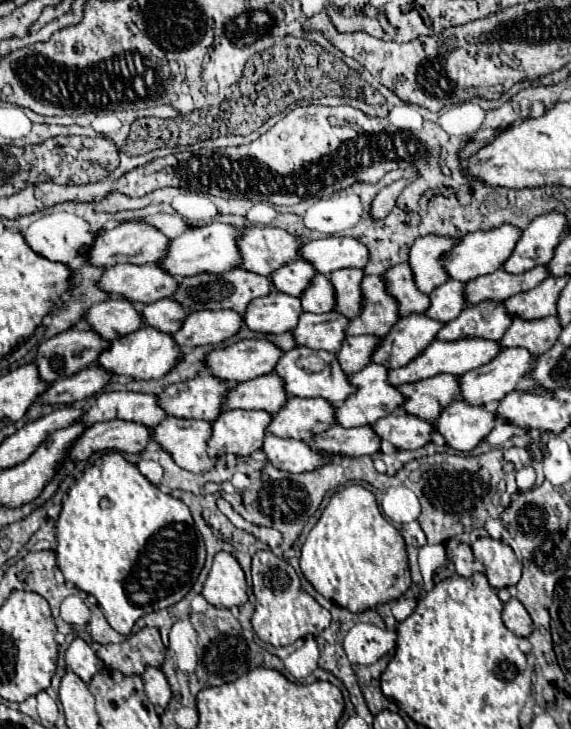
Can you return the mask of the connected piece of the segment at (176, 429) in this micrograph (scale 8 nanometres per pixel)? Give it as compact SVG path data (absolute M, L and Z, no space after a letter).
M169 416L157 428L153 428L151 436L181 468L189 472L201 474L215 466L215 456L207 454L207 442L211 436L211 422L207 420Z

